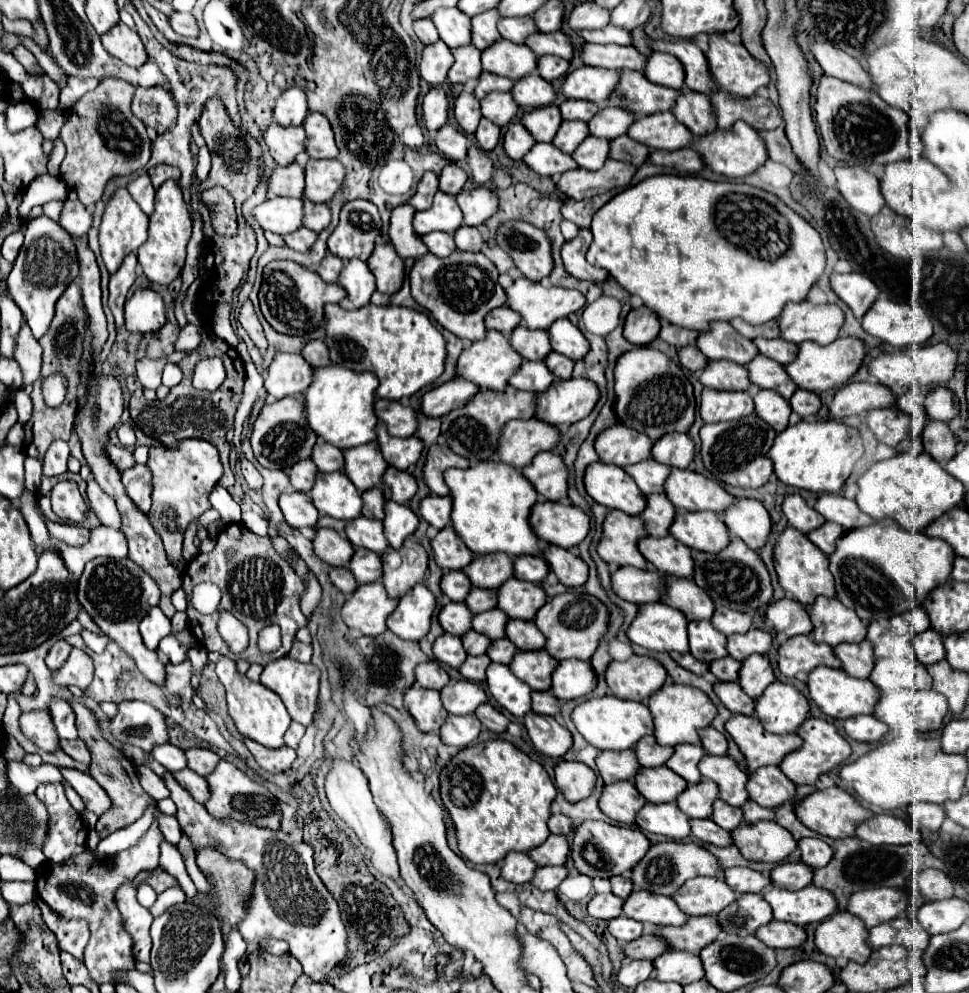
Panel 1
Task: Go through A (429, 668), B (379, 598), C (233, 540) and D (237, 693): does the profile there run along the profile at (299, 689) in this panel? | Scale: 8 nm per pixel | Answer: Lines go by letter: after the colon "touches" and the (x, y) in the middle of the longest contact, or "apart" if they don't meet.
A: apart
B: apart
C: touches (275, 659)
D: touches (279, 698)

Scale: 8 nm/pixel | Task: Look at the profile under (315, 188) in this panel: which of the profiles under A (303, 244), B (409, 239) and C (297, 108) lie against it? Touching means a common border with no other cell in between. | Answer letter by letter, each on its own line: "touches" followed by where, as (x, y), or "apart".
A: apart
B: apart
C: apart

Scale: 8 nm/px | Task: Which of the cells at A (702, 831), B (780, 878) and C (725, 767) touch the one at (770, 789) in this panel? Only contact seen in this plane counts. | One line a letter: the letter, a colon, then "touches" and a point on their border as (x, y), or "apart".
A: apart
B: apart
C: touches (746, 786)

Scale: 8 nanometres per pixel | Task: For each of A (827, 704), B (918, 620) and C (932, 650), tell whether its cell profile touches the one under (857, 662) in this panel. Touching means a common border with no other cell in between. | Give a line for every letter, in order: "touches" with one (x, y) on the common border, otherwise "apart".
A: touches (847, 673)
B: apart
C: apart

